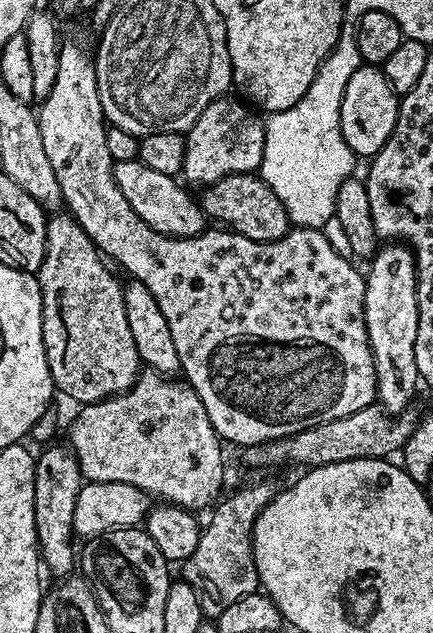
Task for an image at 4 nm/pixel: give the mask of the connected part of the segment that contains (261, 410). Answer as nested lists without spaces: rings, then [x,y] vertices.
[[[78,42],[61,43],[58,51],[58,71],[56,72],[56,84],[52,84],[52,92],[48,92],[46,98],[41,99],[37,107],[38,127],[40,128],[40,140],[44,140],[44,153],[52,164],[52,172],[56,172],[56,181],[62,189],[62,200],[65,209],[74,215],[75,220],[84,228],[84,232],[94,242],[94,247],[99,250],[111,263],[119,262],[130,273],[133,281],[144,284],[152,296],[156,296],[156,304],[160,312],[164,312],[164,320],[168,320],[168,328],[172,332],[172,344],[176,344],[176,352],[180,356],[182,365],[181,373],[186,374],[185,381],[200,396],[204,408],[208,412],[208,420],[212,420],[212,428],[218,433],[223,443],[235,442],[238,448],[270,442],[273,438],[287,438],[296,432],[304,432],[304,428],[312,428],[316,424],[324,424],[328,420],[340,420],[344,416],[352,416],[352,412],[360,412],[360,408],[371,405],[375,401],[378,392],[376,380],[376,368],[372,348],[366,331],[364,320],[364,292],[366,291],[366,279],[363,271],[357,270],[351,259],[340,256],[332,244],[322,234],[321,230],[304,228],[303,226],[291,228],[287,234],[280,236],[280,240],[271,242],[257,242],[243,234],[236,234],[229,228],[207,228],[201,234],[191,238],[170,238],[167,234],[161,234],[153,230],[124,200],[124,192],[114,179],[114,161],[108,156],[108,140],[106,139],[106,116],[102,112],[100,96],[98,95],[98,81],[94,71],[94,58]]]

